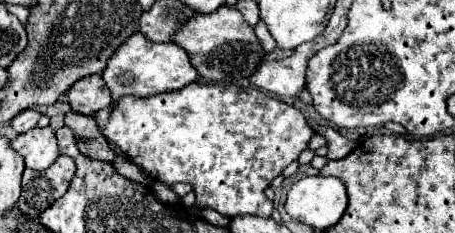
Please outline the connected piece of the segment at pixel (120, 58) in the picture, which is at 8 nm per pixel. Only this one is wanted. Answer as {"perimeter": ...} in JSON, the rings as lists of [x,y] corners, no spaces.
{"perimeter":[[[141,32],[131,34],[131,38],[127,38],[119,46],[119,50],[111,56],[111,60],[101,76],[111,92],[113,101],[107,108],[95,114],[100,131],[104,129],[112,106],[117,104],[119,98],[123,98],[123,96],[153,96],[153,94],[161,94],[161,92],[181,90],[183,86],[193,84],[199,78],[197,70],[189,62],[187,52],[181,46],[177,46],[173,42],[171,44],[149,42],[149,38],[145,38]]]}

